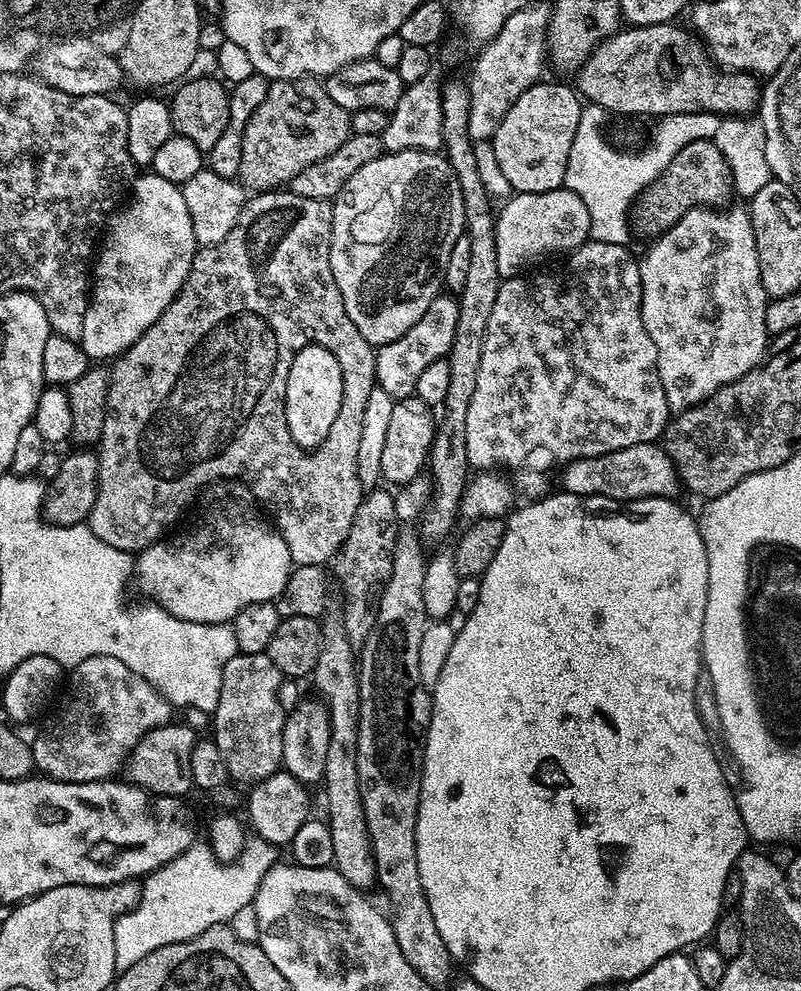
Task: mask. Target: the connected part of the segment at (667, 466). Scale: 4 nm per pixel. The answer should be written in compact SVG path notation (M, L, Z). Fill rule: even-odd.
M655 443L626 446L622 450L614 450L610 454L578 458L563 465L559 476L559 487L565 492L579 496L605 496L617 502L637 500L642 496L672 498L677 495L675 492L681 491L682 488L675 466L664 453L663 447L657 446Z

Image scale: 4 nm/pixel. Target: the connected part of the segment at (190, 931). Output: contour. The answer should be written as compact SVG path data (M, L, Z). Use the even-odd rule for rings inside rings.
M253 835L245 839L244 849L236 860L224 863L216 860L207 843L196 842L178 858L156 872L149 872L135 907L117 915L112 922L117 969L130 967L162 946L194 938L207 928L227 925L242 906L255 901L262 878L277 863L276 852L277 845Z

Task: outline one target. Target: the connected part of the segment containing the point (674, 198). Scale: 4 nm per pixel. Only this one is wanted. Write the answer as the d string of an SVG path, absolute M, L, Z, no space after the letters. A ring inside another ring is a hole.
M695 140L678 154L662 170L662 174L657 178L647 190L642 193L632 206L630 213L630 228L633 233L647 238L655 238L662 235L682 214L686 214L695 208L710 208L720 206L725 203L728 195L733 195L732 177L729 173L728 164L713 140Z

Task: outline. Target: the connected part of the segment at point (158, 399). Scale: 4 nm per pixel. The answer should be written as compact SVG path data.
M273 190L253 195L247 201L230 234L222 238L222 242L201 247L196 253L190 274L186 282L180 287L180 293L166 306L166 310L138 338L127 350L111 365L110 381L108 383L108 417L104 419L104 429L98 441L98 455L100 457L100 470L98 472L98 498L94 498L94 506L90 510L86 524L102 542L114 546L123 552L139 554L151 544L157 543L160 536L180 515L184 508L188 508L196 500L196 495L207 484L215 485L217 482L232 482L239 478L246 482L251 495L257 501L265 500L272 511L271 519L275 527L282 534L286 546L292 555L293 565L328 563L339 553L344 544L346 534L350 534L350 526L354 522L354 514L358 514L360 501L364 499L365 489L360 487L358 478L358 442L362 438L362 417L366 415L366 402L370 399L370 390L377 387L376 382L376 348L363 342L357 343L357 348L343 348L340 344L331 345L335 356L340 357L344 366L344 397L342 406L338 410L338 418L334 418L334 426L330 426L330 434L318 447L305 450L297 444L286 426L284 413L284 399L286 398L286 378L290 374L290 366L300 348L309 342L315 341L316 327L319 324L328 324L323 339L340 340L344 336L340 324L336 320L345 319L342 306L342 294L334 282L334 274L330 270L330 238L332 237L332 205L326 200L302 198L290 190Z

